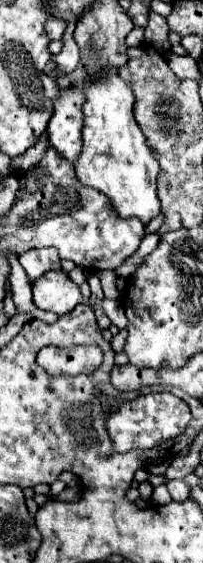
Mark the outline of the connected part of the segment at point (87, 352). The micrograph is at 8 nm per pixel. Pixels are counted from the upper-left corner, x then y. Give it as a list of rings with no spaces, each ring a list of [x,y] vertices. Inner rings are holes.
[[[43,347],[37,353],[37,365],[47,371],[51,377],[59,375],[81,375],[93,373],[103,361],[103,353],[99,347],[77,347],[73,353],[67,353],[59,347]]]

